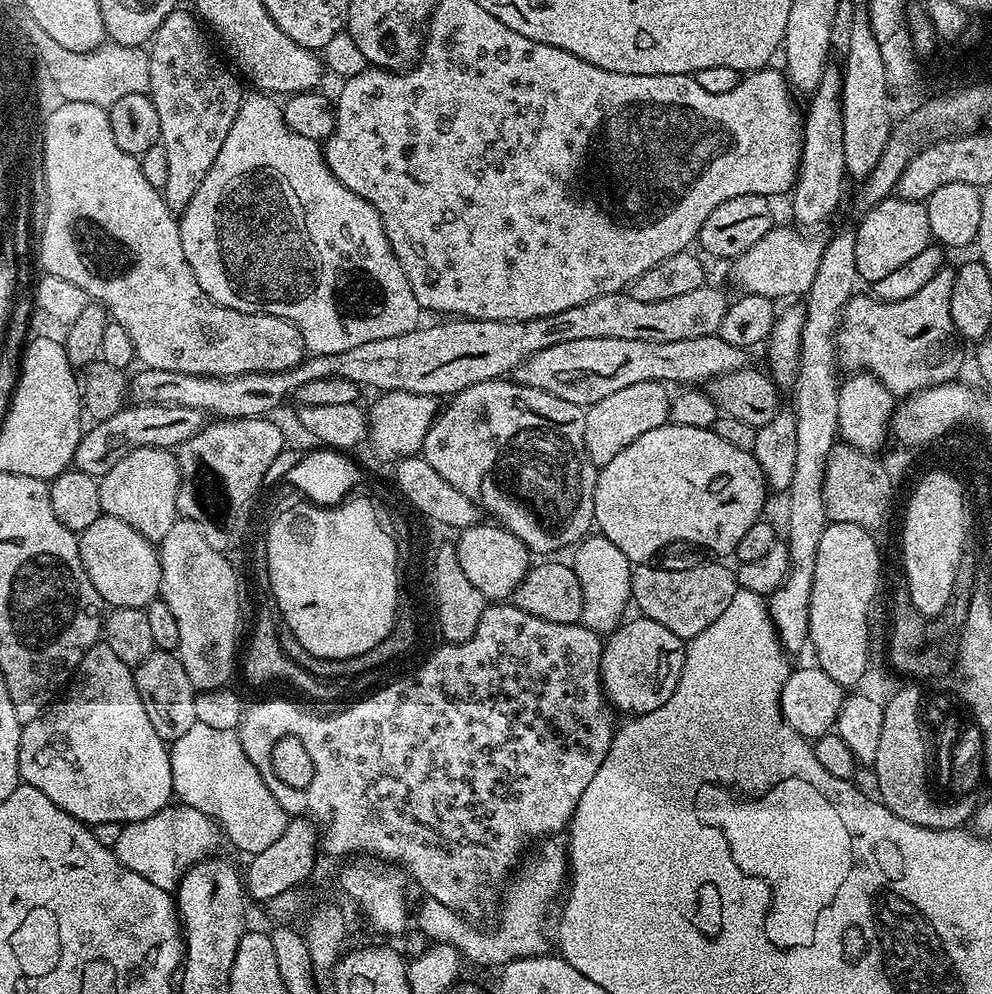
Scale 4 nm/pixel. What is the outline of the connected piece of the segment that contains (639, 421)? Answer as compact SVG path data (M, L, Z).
M634 382L634 386L626 386L626 390L618 390L615 394L602 398L602 402L587 405L586 418L586 454L597 469L606 466L610 458L615 458L621 450L626 450L634 438L642 438L646 430L658 430L658 426L669 423L672 411L670 388L667 383Z

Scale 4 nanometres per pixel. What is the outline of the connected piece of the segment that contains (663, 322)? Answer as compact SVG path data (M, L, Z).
M705 286L690 290L679 298L666 298L662 302L638 302L627 291L602 294L602 298L590 298L582 306L562 310L562 314L550 314L546 318L533 320L470 320L467 318L448 318L445 324L432 324L429 328L417 326L398 338L377 338L374 342L362 342L354 350L342 350L342 354L325 356L309 355L301 364L281 372L255 372L241 376L199 376L198 374L178 374L174 370L154 370L141 367L140 373L130 380L130 400L132 404L157 404L158 406L190 406L214 418L241 420L251 416L267 417L283 402L293 397L306 382L339 378L350 383L382 392L409 392L426 394L437 398L451 398L456 393L474 386L478 382L498 380L515 371L526 358L546 350L546 346L558 346L558 342L578 342L578 338L634 338L646 342L682 342L682 338L706 338L719 333L722 318L730 303L720 288Z

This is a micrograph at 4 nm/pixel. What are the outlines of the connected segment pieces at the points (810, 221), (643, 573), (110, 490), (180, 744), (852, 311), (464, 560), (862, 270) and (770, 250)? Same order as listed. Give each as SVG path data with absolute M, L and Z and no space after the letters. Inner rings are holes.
M828 66L825 68L822 78L818 82L815 92L811 93L810 100L812 100L812 105L809 106L808 112L803 113L802 116L802 143L800 145L800 170L796 173L796 182L790 193L790 199L792 199L792 216L797 225L803 226L805 229L812 230L815 224L820 224L823 220L828 220L836 212L836 207L840 204L840 199L844 196L844 180L846 181L846 173L844 169L844 160L843 160L843 102L841 96L843 94L843 80L844 77L839 71L836 72L833 69L834 67Z
M645 562L633 567L631 603L646 620L666 626L682 642L694 639L710 622L722 618L722 610L730 606L730 598L738 591L736 573L724 562L696 564L693 568L655 568L655 563Z
M143 448L134 450L122 458L122 462L110 466L105 476L99 477L102 513L105 516L122 518L134 526L138 534L147 540L159 542L166 538L170 526L178 519L176 503L180 489L180 467L176 452L167 448Z
M196 722L194 726L182 734L182 736L171 743L169 747L169 756L171 764L171 782L173 793L175 797L183 804L189 805L192 809L200 810L211 817L219 826L223 835L242 852L246 852L248 856L253 856L261 853L262 850L269 849L273 842L278 842L278 839L282 838L282 834L285 833L286 826L290 823L290 817L287 812L282 810L277 802L277 799L271 794L269 787L263 782L261 775L258 774L258 770L254 769L254 764L250 762L249 758L246 757L246 752L242 748L239 733L237 731L230 730L219 730L213 729L211 726L203 725L202 723Z
M942 267L926 286L922 286L922 290L918 290L918 294L910 294L910 298L902 298L902 302L877 300L871 294L853 296L852 301L844 305L844 313L840 315L840 329L836 332L836 359L839 367L849 368L847 371L852 374L861 370L871 372L897 398L913 396L915 392L930 386L953 383L964 364L965 347L961 337L956 335L954 318L950 314L950 294L955 277L956 273L951 267Z
M481 522L461 528L457 536L460 537L454 540L454 547L458 554L458 566L462 566L466 578L470 578L471 584L484 595L485 601L507 601L529 570L528 547L495 522Z
M891 195L887 200L878 202L878 206L863 213L860 225L854 228L854 262L856 275L861 281L875 282L886 278L886 274L906 266L910 258L922 254L933 243L930 221L925 205L919 200L903 200L898 195Z
M773 226L754 246L731 261L732 280L740 290L777 302L783 301L783 296L800 298L808 293L810 282L814 282L814 274L818 274L818 262L822 262L825 241L812 236L816 234L805 234L799 227L791 227Z

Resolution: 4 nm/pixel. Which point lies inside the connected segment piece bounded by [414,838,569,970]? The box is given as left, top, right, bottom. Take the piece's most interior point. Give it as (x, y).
(520, 932)

